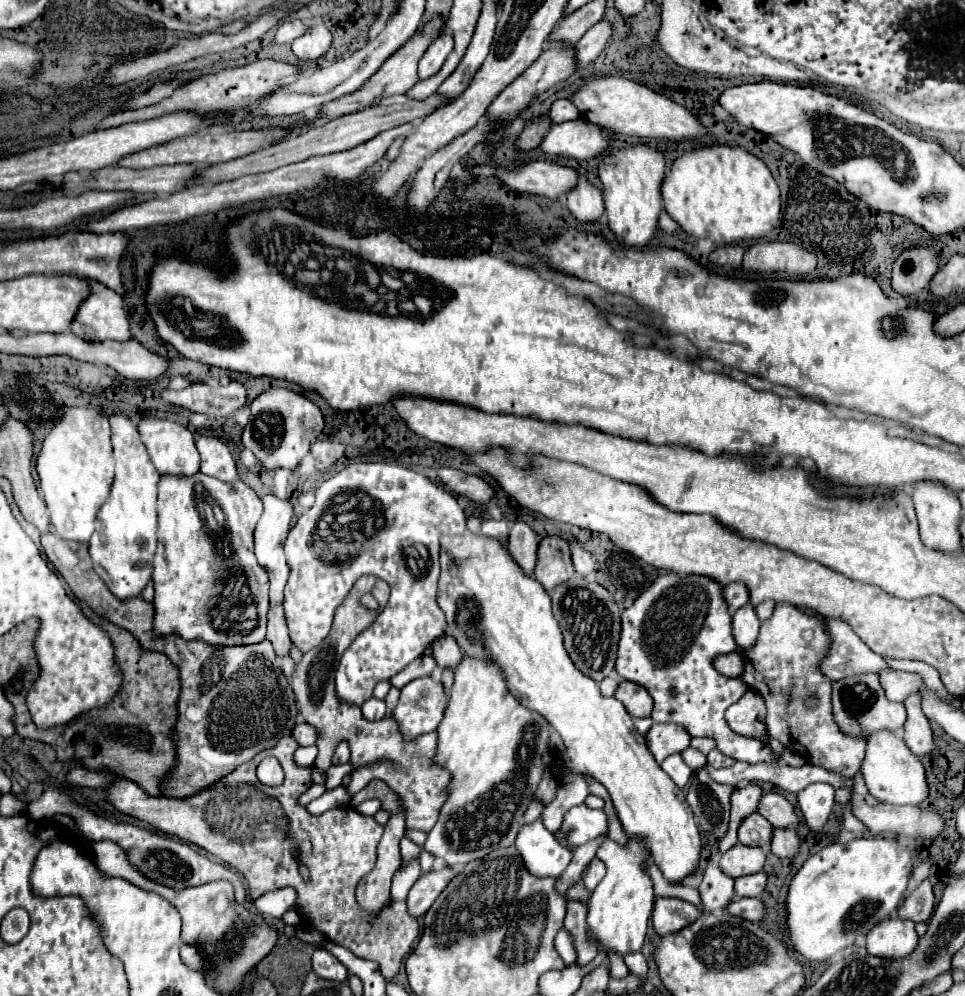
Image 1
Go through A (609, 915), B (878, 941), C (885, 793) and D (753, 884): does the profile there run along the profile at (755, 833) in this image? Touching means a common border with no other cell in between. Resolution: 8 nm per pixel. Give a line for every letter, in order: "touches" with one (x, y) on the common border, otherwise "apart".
A: apart
B: apart
C: apart
D: apart

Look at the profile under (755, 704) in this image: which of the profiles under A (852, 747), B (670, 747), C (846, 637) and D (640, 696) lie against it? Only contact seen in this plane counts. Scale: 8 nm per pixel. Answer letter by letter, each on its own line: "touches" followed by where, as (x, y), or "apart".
A: touches (766, 709)
B: apart
C: apart
D: apart

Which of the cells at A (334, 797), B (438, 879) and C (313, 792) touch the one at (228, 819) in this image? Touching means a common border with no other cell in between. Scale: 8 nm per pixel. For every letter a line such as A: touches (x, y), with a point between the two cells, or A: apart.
A: touches (325, 811)
B: touches (408, 911)
C: touches (300, 795)

